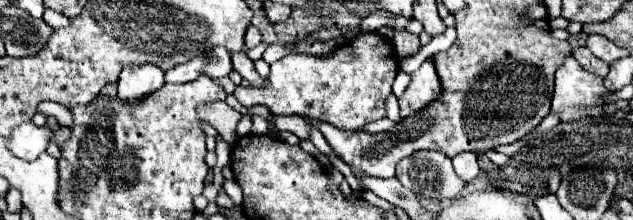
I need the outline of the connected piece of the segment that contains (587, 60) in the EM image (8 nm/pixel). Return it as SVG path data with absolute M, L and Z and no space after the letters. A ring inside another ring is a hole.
M585 45L573 49L573 57L579 61L579 65L581 65L585 71L589 71L589 73L593 73L593 75L605 77L605 75L609 73L609 65L607 65L605 61L597 59Z

